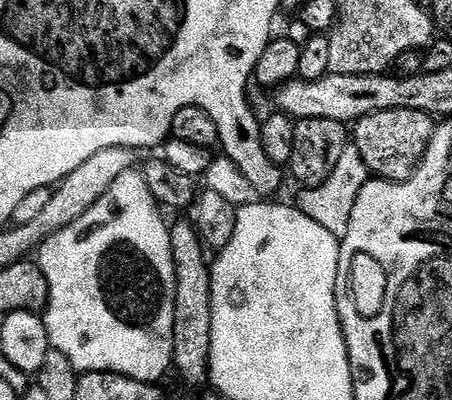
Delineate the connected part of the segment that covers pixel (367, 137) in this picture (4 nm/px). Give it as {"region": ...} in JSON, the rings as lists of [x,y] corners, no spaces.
{"region":[[[383,109],[383,113],[371,113],[358,119],[352,128],[351,139],[376,178],[404,183],[413,176],[427,153],[434,130],[434,116],[419,113],[419,109]]]}

